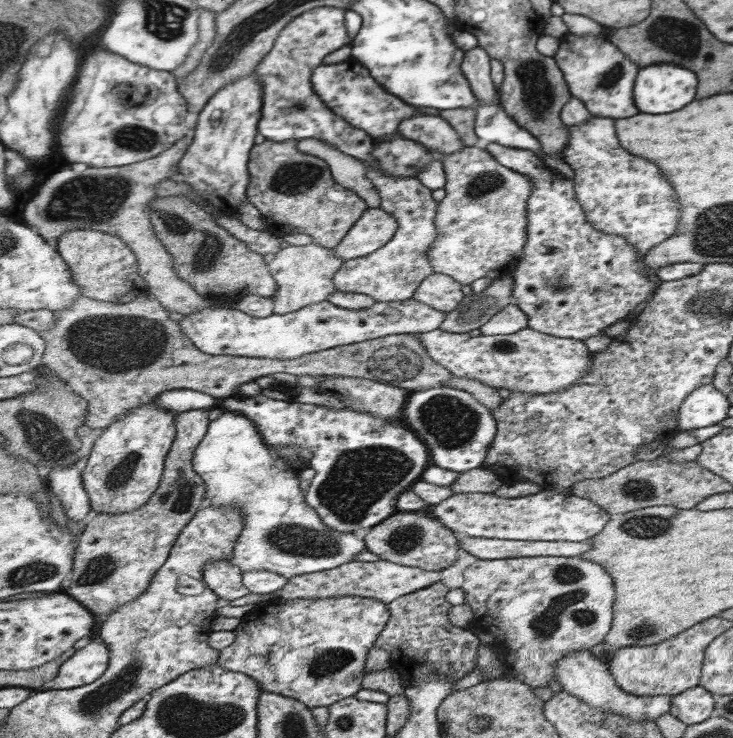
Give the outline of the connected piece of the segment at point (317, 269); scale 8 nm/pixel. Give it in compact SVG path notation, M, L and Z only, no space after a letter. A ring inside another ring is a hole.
M311 243L306 246L288 246L279 250L267 264L278 285L275 294L271 296L273 314L288 314L300 310L305 305L325 301L327 295L336 290L332 278L343 261L335 258L331 249Z

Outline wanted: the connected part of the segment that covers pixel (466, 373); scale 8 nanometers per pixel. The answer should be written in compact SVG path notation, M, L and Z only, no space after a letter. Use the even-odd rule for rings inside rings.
M527 327L522 328L521 330L518 330L513 334L495 335L495 336L485 336L481 334L476 336L470 336L468 333L453 333L453 332L441 331L440 329L435 329L435 330L432 330L431 332L425 332L425 333L414 334L414 335L418 336L420 343L426 348L426 351L431 357L431 360L434 360L437 364L440 364L441 366L443 366L443 368L446 368L451 375L478 380L479 382L482 382L483 384L486 384L491 388L494 388L495 390L497 388L506 388L510 392L519 391L519 392L526 392L529 394L547 394L548 392L553 392L565 387L568 388L570 384L573 384L573 382L578 381L578 378L581 375L584 375L586 373L586 370L588 369L588 364L590 361L589 352L586 349L586 346L582 343L582 341L566 339L566 338L557 338L555 336L551 336L551 335L547 335L547 334L543 334L543 333L531 330L530 328L527 328Z

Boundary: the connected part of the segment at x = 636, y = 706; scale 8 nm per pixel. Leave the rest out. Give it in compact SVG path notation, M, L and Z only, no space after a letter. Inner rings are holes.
M579 651L562 658L556 668L557 681L564 692L575 696L577 700L585 702L600 711L609 712L610 716L623 716L631 722L655 722L667 714L671 708L672 698L669 696L632 696L621 690L613 681L608 666L599 659L591 656L587 651Z

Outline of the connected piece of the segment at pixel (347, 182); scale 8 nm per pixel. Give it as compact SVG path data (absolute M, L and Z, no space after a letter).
M299 139L296 147L302 153L309 153L324 160L331 170L332 180L364 200L367 208L380 207L380 194L365 177L366 168L360 160L343 154L321 139Z

